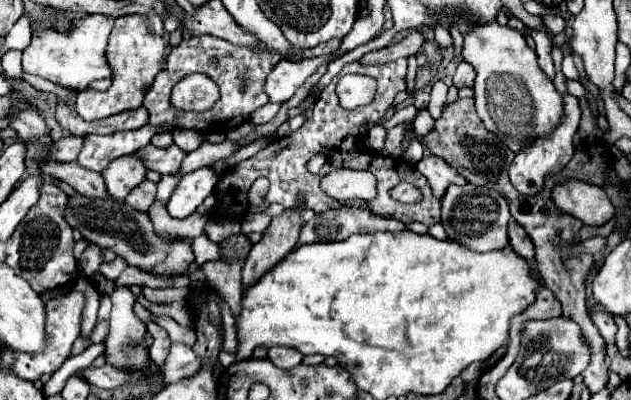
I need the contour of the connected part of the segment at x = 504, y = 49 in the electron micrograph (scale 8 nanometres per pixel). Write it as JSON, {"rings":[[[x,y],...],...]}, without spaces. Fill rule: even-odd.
{"rings":[[[498,23],[480,25],[464,35],[462,59],[476,69],[474,101],[478,117],[484,121],[486,129],[496,133],[514,153],[518,153],[524,143],[534,141],[540,133],[550,133],[550,129],[558,125],[562,95],[538,67],[536,53],[528,47],[526,37],[520,31]]]}

